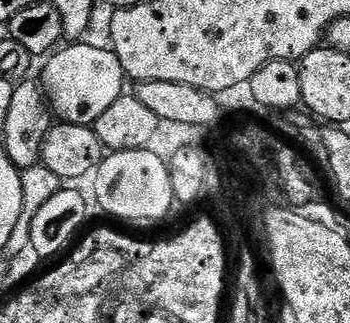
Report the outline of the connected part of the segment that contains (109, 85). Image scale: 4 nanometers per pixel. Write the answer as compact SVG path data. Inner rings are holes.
M76 41L49 54L46 62L48 64L44 67L42 78L44 98L48 100L48 106L57 120L92 127L98 117L102 117L102 113L106 113L106 109L110 109L110 105L125 94L126 76L112 50L94 49L94 45Z

